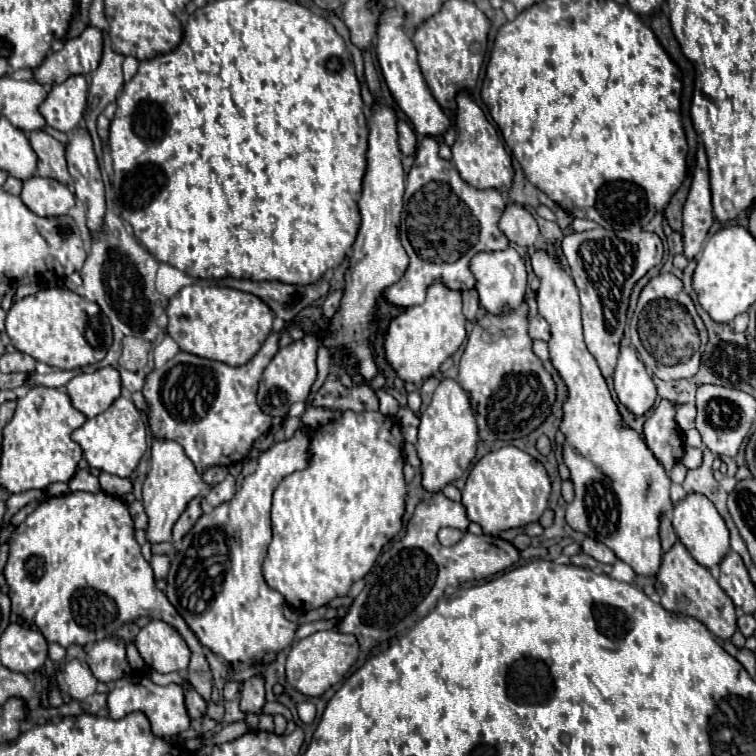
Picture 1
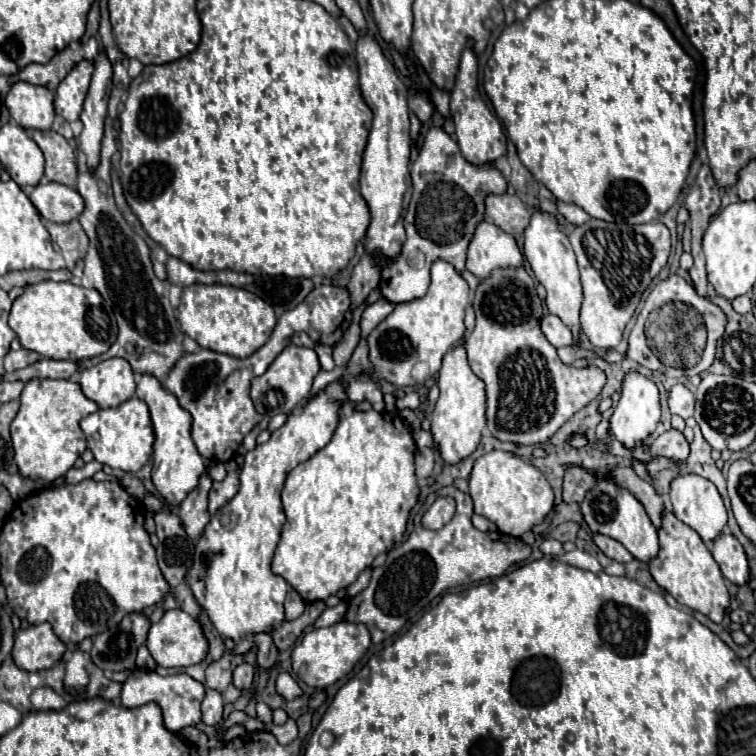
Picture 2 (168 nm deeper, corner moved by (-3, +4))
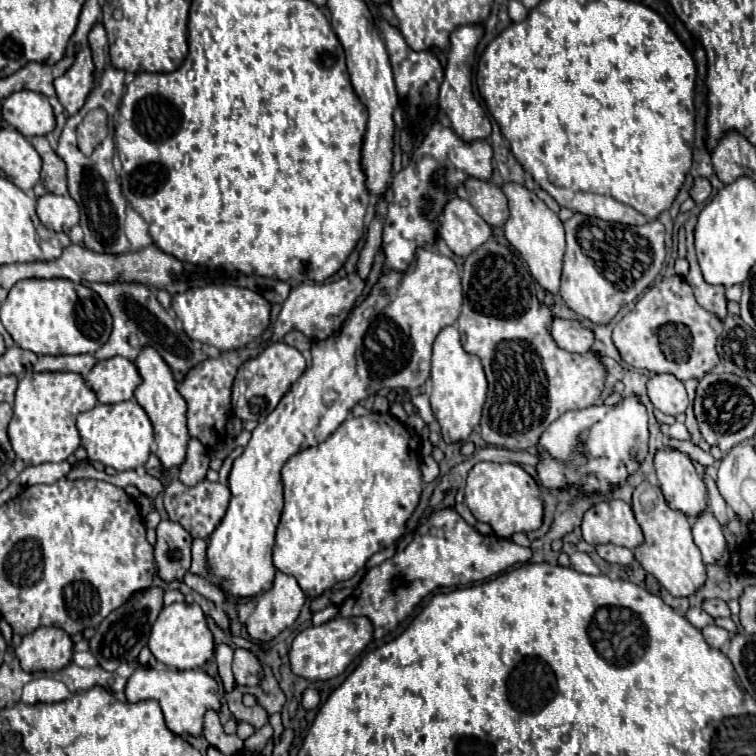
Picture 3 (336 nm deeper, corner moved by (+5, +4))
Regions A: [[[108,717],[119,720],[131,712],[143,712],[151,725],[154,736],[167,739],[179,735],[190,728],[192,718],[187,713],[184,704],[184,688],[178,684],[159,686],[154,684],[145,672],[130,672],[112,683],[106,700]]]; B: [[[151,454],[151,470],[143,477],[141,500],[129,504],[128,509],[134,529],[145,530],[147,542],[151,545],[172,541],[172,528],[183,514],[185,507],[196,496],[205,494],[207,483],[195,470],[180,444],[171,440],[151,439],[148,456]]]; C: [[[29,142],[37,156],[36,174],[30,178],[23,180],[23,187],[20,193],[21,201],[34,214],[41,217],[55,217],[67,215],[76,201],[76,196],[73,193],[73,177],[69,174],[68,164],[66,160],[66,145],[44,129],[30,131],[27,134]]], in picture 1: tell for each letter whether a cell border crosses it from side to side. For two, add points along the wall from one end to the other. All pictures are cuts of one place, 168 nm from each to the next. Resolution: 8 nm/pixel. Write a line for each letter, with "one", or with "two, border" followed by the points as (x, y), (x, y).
A: one
B: two, border (140, 500), (147, 517), (144, 528)
C: two, border (36, 173), (53, 177), (70, 187)

